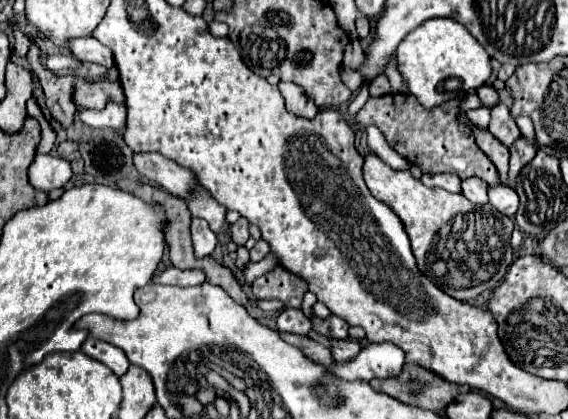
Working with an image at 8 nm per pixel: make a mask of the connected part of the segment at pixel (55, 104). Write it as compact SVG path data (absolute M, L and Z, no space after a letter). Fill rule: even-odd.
M30 38L30 50L26 54L32 70L36 72L36 76L40 78L40 84L44 88L44 96L46 96L46 104L52 112L52 116L62 122L62 126L70 126L76 114L76 104L74 104L74 76L56 76L54 72L50 72L40 56L40 48L36 46L36 42Z

